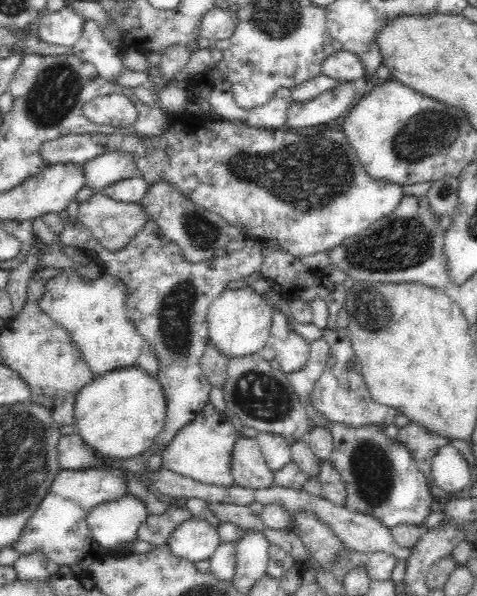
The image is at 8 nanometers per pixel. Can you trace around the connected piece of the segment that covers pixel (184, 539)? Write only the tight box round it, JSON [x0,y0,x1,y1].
[165,518,220,564]

